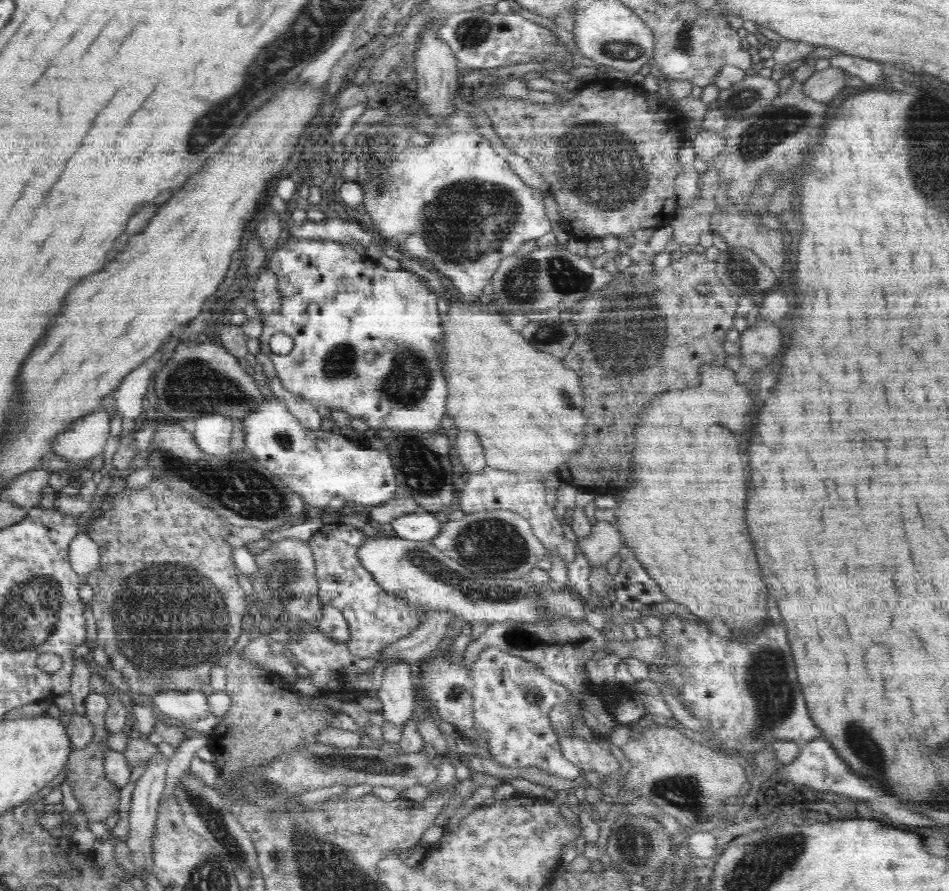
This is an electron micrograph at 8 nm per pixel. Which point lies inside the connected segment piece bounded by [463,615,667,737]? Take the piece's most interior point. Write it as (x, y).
(561, 648)

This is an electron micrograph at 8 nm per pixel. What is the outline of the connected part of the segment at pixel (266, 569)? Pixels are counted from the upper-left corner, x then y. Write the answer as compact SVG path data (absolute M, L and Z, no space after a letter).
M285 538L253 556L257 564L256 570L245 577L262 612L267 610L272 619L285 611L294 617L300 615L319 620L324 604L318 597L316 567L308 541Z

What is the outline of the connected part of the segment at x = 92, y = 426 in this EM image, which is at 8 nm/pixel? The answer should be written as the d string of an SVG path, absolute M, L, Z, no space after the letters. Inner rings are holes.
M98 410L76 418L68 430L52 438L53 455L65 458L71 465L97 457L110 438L110 417L106 411Z

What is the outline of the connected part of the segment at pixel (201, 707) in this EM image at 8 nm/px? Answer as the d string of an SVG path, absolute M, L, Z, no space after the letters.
M191 690L186 693L164 691L162 693L156 693L155 697L151 699L156 706L156 710L160 710L172 718L192 722L206 718L210 715L208 710L211 707L206 697L208 698L208 695L201 690Z

